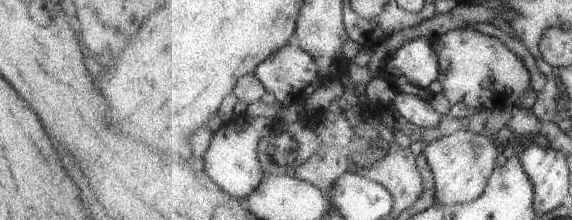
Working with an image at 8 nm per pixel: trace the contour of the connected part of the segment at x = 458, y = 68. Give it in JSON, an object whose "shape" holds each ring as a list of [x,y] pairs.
{"shape":[[[470,30],[456,31],[440,35],[433,44],[434,50],[440,54],[440,82],[452,105],[466,102],[480,113],[488,110],[505,113],[514,111],[522,96],[534,90],[524,60],[496,37]]]}

